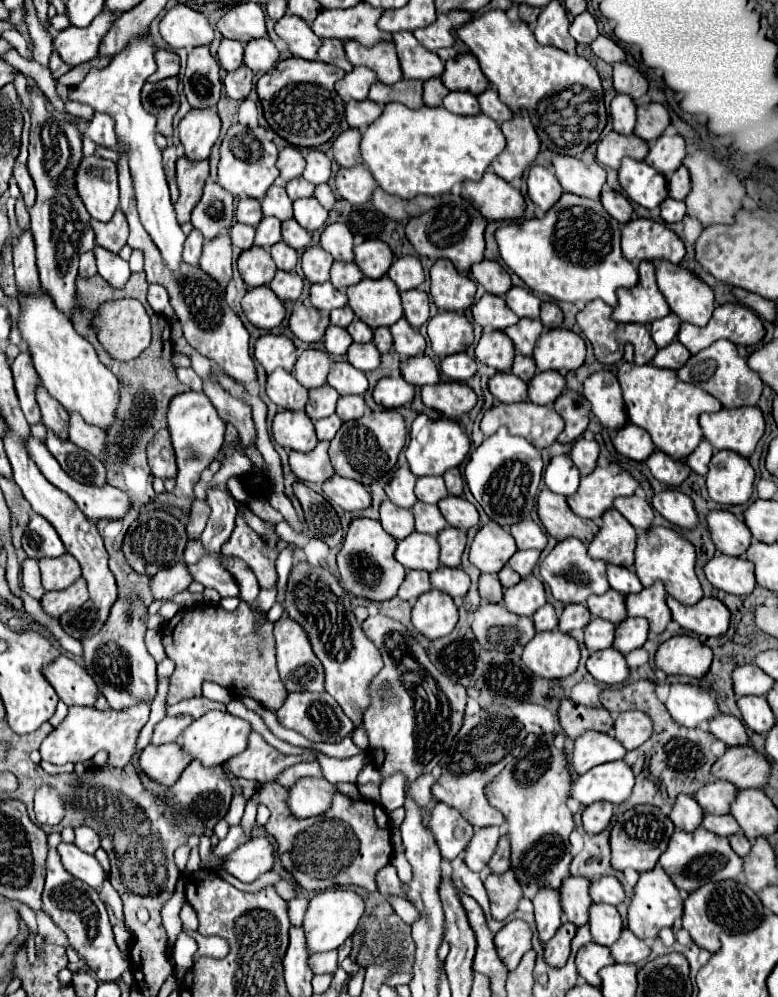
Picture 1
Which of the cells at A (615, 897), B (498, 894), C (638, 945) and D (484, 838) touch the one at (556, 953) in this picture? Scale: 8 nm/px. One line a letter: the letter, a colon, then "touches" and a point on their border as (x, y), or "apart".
A: apart
B: apart
C: apart
D: apart

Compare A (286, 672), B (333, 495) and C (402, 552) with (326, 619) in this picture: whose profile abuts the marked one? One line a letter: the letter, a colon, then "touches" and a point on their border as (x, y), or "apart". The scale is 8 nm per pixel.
A: touches (311, 646)
B: apart
C: apart

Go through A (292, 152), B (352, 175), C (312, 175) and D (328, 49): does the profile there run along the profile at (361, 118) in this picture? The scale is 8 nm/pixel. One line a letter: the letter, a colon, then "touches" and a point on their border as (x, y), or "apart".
A: apart
B: apart
C: apart
D: apart

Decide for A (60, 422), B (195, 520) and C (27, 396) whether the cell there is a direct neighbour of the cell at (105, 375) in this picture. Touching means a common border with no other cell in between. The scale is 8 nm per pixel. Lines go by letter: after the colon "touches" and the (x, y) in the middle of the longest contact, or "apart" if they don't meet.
A: touches (54, 398)
B: apart
C: touches (34, 366)

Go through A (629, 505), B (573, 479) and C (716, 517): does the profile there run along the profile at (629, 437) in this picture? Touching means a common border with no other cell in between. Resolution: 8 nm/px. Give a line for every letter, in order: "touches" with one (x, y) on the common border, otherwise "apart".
A: apart
B: apart
C: apart

